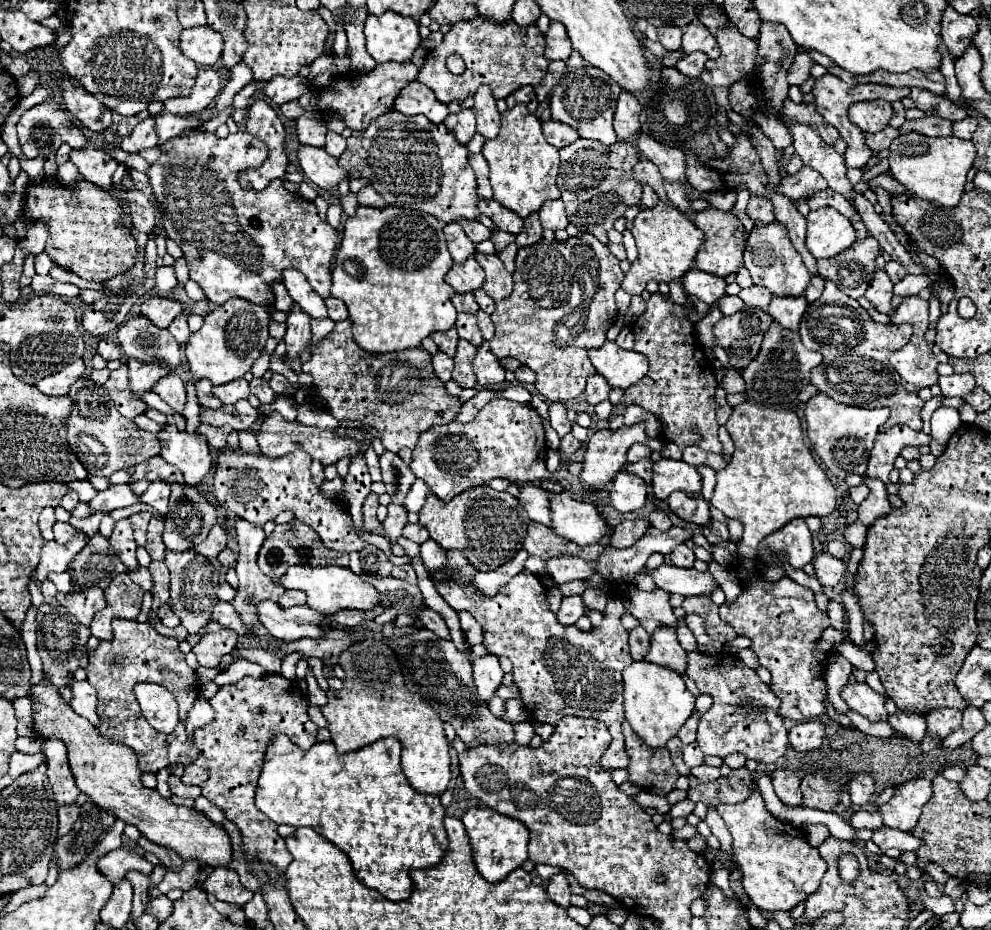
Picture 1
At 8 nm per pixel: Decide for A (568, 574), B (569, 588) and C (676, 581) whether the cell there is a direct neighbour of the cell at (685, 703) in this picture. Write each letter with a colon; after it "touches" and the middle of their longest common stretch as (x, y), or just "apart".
A: apart
B: apart
C: apart

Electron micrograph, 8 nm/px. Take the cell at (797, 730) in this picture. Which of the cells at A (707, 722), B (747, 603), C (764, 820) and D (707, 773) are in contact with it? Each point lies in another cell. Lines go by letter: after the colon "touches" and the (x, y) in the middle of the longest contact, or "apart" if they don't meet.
A: touches (788, 735)
B: touches (804, 722)
C: apart
D: apart

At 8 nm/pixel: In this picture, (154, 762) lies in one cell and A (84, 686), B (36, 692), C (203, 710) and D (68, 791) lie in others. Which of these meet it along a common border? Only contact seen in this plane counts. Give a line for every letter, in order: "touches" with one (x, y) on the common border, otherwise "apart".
A: touches (96, 700)
B: touches (121, 743)
C: touches (185, 720)
D: apart

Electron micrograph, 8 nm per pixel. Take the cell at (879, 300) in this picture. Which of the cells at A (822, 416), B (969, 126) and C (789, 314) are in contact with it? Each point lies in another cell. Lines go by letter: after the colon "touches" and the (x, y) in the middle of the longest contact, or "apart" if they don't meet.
A: apart
B: apart
C: apart

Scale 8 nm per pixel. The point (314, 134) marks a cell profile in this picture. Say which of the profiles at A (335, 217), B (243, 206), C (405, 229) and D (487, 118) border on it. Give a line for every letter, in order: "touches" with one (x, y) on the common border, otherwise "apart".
A: apart
B: apart
C: apart
D: apart

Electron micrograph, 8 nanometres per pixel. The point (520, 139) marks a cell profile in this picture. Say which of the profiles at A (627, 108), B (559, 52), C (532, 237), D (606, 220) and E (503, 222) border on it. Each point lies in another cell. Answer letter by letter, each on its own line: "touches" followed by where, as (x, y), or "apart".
A: apart
B: apart
C: touches (529, 214)
D: touches (557, 174)
E: touches (507, 208)

